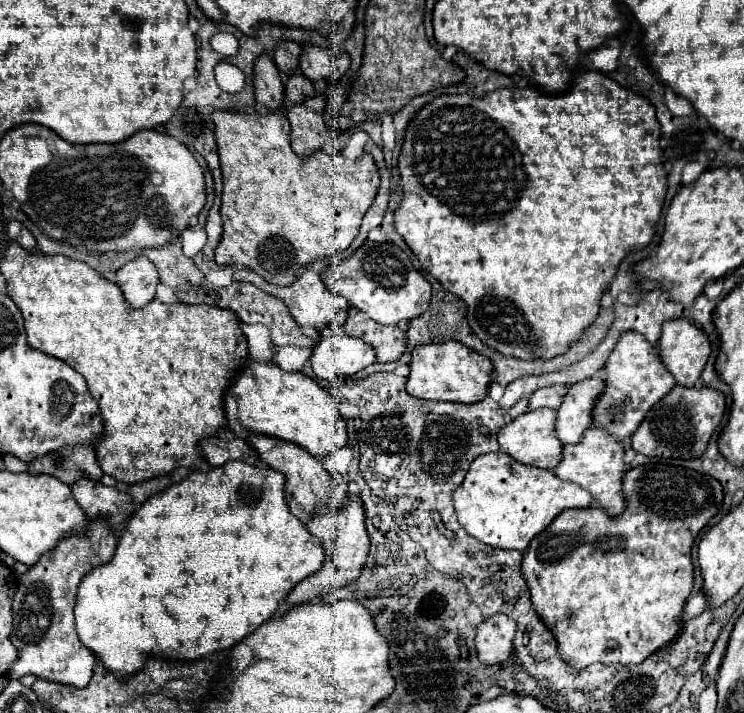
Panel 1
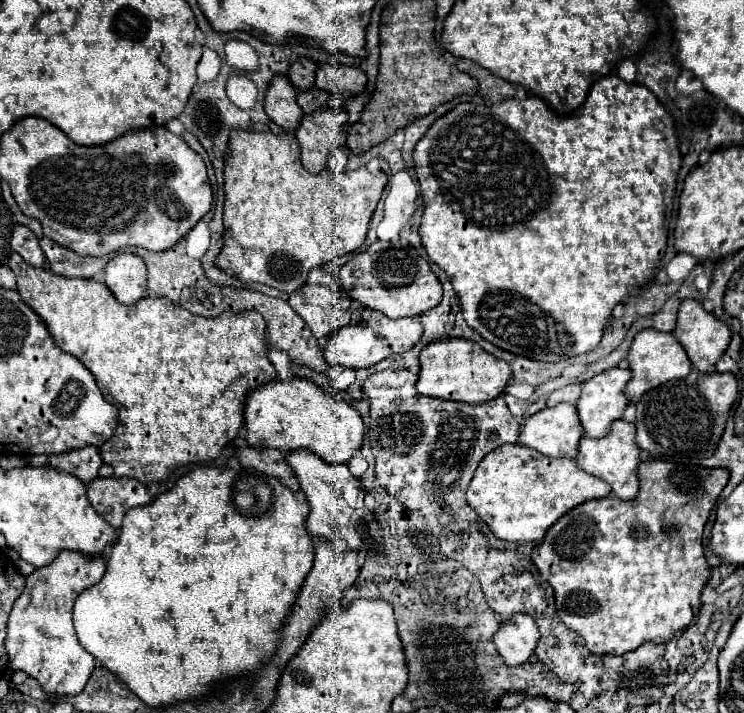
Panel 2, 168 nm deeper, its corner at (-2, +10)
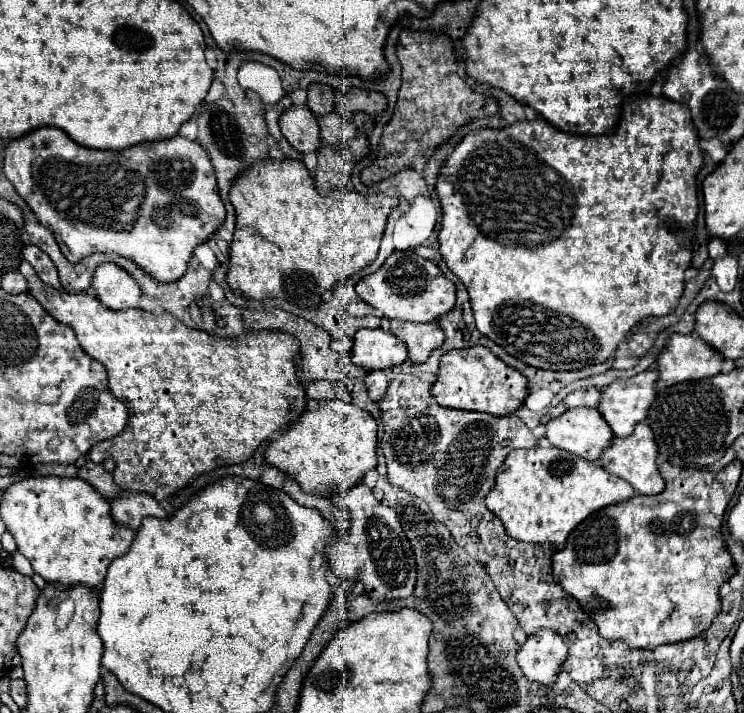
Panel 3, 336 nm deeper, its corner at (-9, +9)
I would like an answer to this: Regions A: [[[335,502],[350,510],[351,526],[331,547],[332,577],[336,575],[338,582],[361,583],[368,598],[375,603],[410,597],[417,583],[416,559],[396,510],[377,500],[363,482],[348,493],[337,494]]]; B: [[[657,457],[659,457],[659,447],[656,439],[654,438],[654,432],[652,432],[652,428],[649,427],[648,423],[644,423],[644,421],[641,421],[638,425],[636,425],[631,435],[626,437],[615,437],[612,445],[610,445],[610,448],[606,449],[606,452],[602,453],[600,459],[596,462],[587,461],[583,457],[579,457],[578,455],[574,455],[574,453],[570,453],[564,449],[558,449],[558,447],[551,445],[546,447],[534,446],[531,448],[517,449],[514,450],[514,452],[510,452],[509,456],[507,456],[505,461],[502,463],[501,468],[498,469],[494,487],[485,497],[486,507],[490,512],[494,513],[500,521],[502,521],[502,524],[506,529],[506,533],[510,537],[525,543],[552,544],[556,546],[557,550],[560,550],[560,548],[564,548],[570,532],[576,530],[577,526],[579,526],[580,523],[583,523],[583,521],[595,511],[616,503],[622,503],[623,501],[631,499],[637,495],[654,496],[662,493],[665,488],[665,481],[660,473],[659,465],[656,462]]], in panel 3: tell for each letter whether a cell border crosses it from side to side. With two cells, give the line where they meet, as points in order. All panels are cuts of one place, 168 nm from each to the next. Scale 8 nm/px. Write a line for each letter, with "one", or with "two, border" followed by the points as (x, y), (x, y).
A: one
B: two, border (596, 462), (600, 467), (624, 479), (638, 494)

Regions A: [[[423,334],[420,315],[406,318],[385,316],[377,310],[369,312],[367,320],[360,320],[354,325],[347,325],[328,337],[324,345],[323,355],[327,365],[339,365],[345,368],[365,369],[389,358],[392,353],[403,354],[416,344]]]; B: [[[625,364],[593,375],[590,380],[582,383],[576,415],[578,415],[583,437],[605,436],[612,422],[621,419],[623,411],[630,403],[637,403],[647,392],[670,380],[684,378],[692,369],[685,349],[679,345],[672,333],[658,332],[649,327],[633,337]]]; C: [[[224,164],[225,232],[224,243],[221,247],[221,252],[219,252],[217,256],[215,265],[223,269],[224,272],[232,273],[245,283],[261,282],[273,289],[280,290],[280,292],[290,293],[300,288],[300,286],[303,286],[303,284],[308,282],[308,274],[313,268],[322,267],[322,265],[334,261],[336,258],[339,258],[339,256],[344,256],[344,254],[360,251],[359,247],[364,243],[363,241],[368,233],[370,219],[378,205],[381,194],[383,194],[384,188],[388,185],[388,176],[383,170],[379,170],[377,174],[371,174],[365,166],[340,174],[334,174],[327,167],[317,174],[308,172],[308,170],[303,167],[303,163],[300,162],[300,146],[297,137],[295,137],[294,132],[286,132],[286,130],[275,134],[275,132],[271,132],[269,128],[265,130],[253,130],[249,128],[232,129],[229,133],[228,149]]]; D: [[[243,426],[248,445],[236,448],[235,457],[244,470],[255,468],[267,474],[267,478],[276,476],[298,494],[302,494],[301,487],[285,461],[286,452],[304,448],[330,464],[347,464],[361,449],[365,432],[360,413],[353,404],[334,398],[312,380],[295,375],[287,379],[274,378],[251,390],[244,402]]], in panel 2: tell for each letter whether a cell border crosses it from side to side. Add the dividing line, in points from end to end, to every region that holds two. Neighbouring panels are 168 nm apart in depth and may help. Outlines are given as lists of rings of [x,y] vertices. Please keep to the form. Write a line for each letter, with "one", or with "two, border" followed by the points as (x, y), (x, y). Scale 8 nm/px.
A: two, border (357, 324), (368, 325), (387, 342), (392, 352)
B: two, border (626, 365), (630, 371), (630, 376), (622, 389), (622, 393), (629, 403)
C: one
D: two, border (248, 445), (258, 448), (275, 447), (284, 453)

